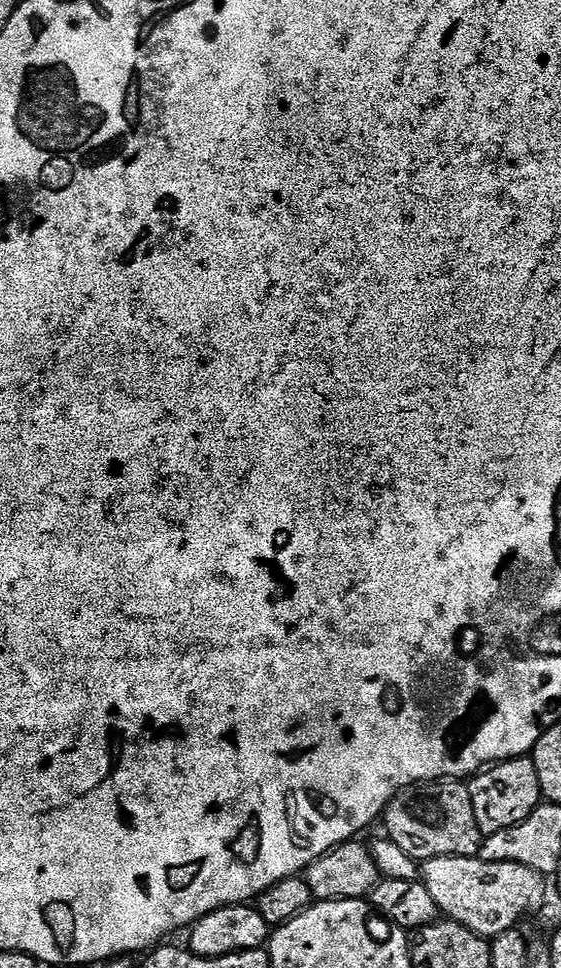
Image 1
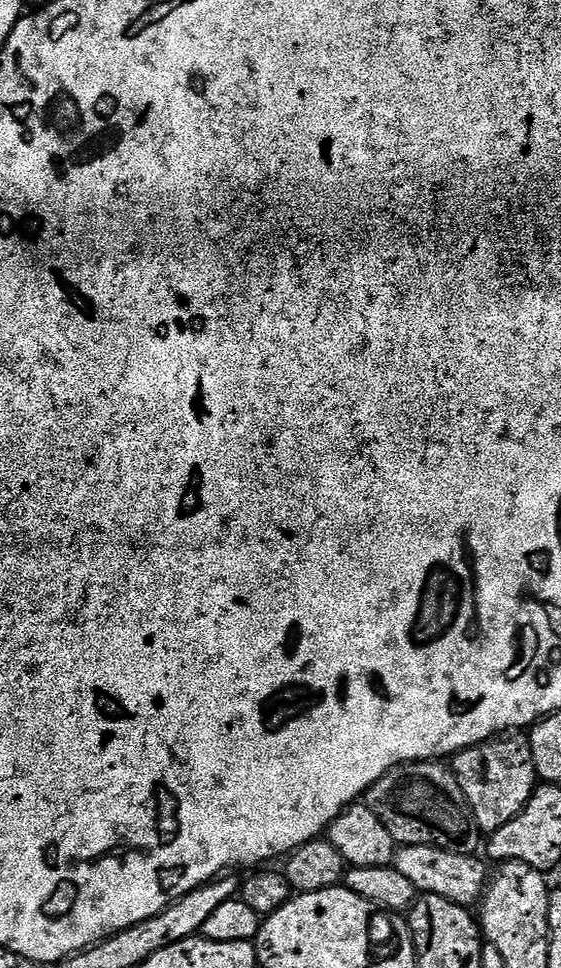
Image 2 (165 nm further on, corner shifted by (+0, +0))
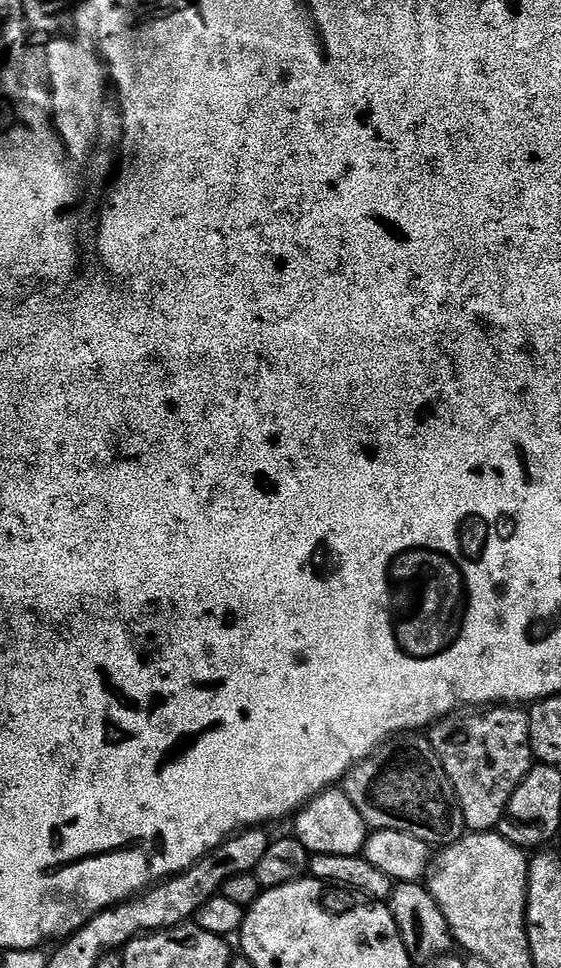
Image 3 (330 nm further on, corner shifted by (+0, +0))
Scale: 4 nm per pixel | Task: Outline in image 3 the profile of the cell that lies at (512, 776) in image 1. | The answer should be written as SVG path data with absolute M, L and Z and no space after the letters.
M488 706L467 714L445 716L443 720L437 720L431 725L430 739L462 806L465 829L468 832L491 832L499 829L500 819L514 790L518 790L522 778L526 778L534 763L528 712L520 706Z

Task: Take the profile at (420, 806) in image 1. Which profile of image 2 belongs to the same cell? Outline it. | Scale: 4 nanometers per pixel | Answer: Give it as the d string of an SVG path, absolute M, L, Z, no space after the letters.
M447 763L399 764L378 778L378 782L374 782L374 786L364 793L362 800L370 810L374 810L374 814L378 814L382 826L390 830L397 845L430 846L463 856L471 856L479 844L481 847L480 827L466 802L466 794L462 794L462 786L458 786L456 775Z

